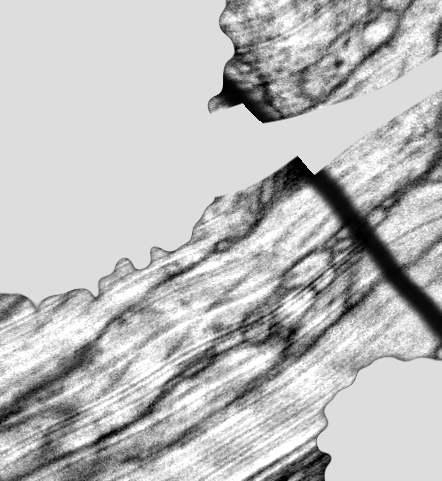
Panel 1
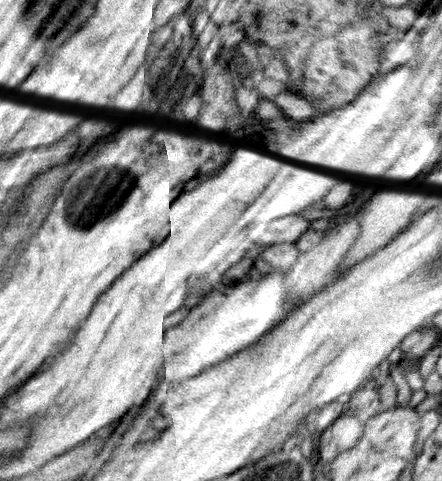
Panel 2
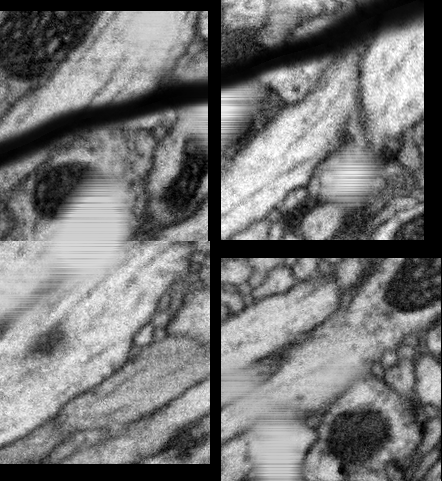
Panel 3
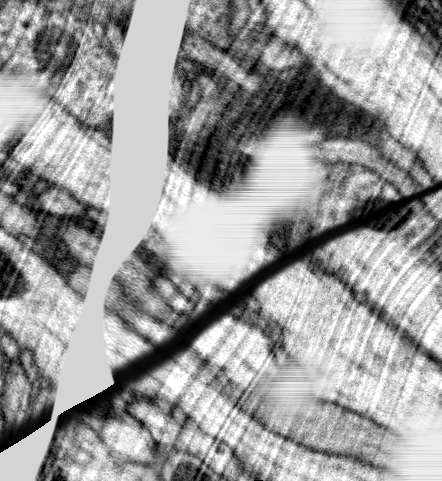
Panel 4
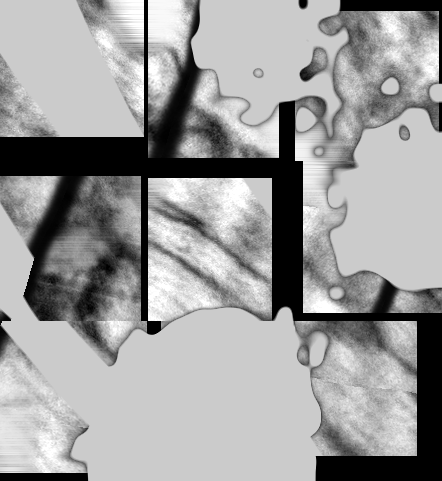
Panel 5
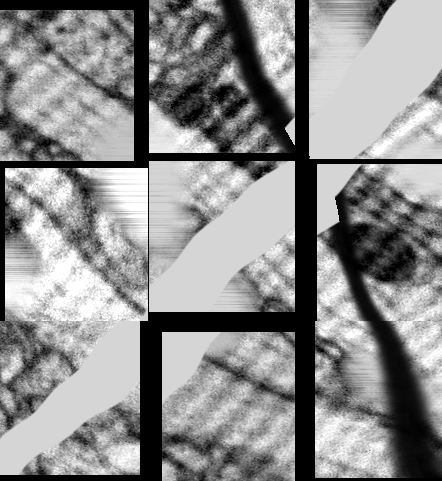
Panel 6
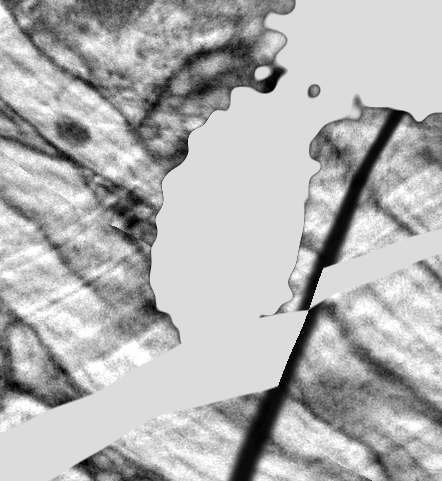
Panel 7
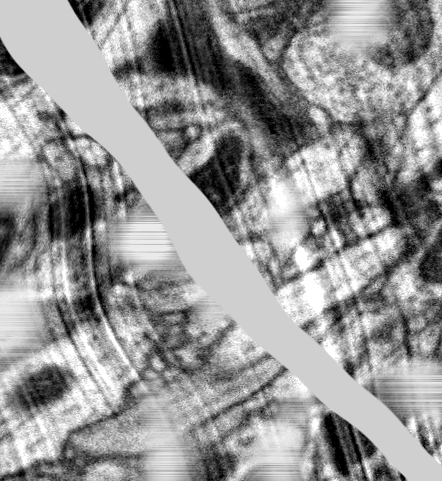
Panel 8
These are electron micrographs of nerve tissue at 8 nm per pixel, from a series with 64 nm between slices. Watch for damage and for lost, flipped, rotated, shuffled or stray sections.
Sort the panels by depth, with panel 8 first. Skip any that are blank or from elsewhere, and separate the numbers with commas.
8, 3, 4, 6, 2, 1, 5, 7

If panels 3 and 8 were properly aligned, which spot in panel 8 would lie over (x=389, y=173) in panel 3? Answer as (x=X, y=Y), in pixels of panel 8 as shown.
(x=430, y=184)

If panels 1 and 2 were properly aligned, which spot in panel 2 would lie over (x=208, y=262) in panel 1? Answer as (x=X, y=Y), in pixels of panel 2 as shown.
(x=179, y=204)

